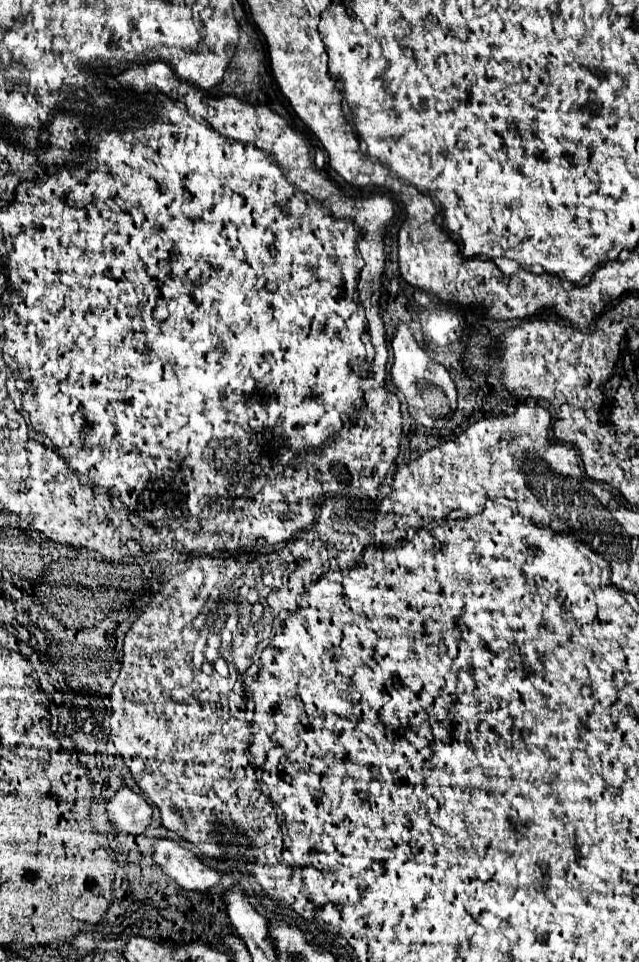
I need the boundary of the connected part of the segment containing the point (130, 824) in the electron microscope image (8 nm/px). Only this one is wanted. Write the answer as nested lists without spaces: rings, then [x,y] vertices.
[[[124,786],[106,804],[106,816],[108,822],[116,826],[116,832],[140,836],[152,820],[152,806],[142,794]]]

